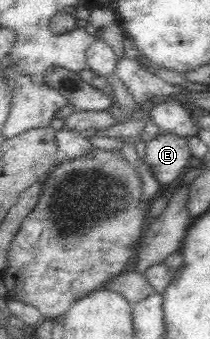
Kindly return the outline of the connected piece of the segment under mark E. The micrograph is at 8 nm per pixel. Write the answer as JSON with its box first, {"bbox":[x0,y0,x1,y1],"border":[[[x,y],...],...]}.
{"bbox":[142,132,191,187],"border":[[[160,132],[147,141],[142,160],[161,187],[165,187],[184,175],[191,157],[185,137]]]}

